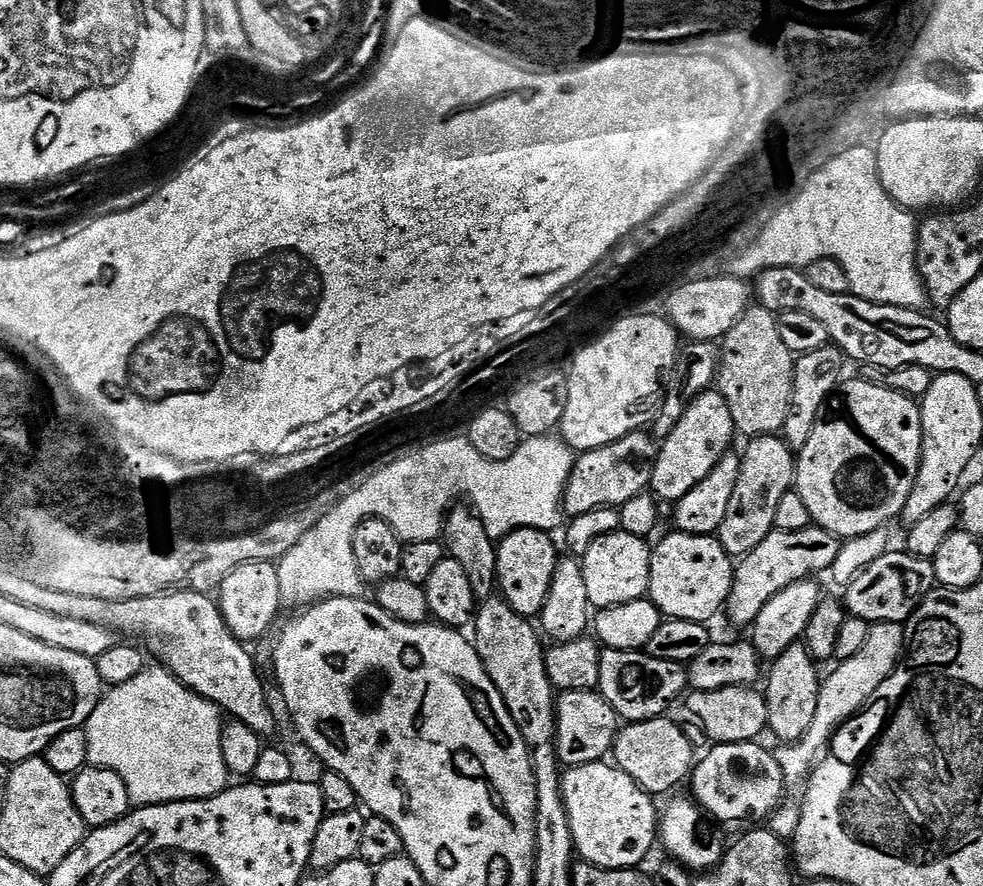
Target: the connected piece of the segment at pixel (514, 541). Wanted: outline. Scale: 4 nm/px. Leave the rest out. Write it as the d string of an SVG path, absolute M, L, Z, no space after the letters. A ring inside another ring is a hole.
M519 528L496 544L496 583L499 595L520 616L539 617L554 578L558 559L556 548L547 531L538 528Z

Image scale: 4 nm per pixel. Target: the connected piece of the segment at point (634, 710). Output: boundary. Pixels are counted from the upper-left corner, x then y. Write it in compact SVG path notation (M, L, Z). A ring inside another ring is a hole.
M604 648L600 653L600 669L598 670L600 687L598 689L604 701L613 708L621 721L637 724L643 720L658 720L676 699L685 695L688 688L688 669L685 665L674 662L662 662L662 658L650 658L647 651L623 652L613 648Z

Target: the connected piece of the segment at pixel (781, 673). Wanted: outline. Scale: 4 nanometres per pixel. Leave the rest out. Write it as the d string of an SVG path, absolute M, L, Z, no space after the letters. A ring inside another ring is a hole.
M797 642L788 647L778 659L771 661L769 668L772 669L769 672L767 669L766 672L766 680L768 676L768 688L766 687L768 728L778 739L784 740L780 742L798 742L804 737L806 730L810 730L810 722L814 722L814 710L818 710L818 694L820 693L822 676L821 673L816 673L817 661L813 660L803 643Z

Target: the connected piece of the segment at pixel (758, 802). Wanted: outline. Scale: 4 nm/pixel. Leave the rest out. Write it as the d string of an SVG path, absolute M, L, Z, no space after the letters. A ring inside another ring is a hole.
M750 740L716 744L703 753L705 756L701 760L699 757L690 777L691 795L707 815L709 812L714 819L732 824L735 820L748 819L764 822L780 811L786 800L784 771L777 753L767 752L762 745L763 743Z

